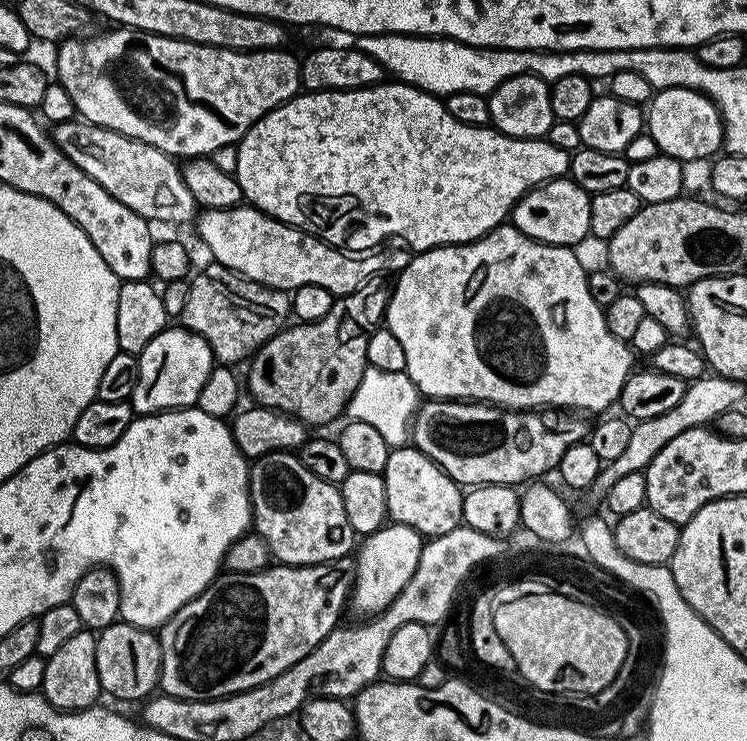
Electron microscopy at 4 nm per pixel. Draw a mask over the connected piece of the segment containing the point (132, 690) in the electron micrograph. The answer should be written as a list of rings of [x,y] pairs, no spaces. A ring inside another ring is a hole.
[[[117,622],[99,629],[98,682],[105,693],[116,700],[140,700],[151,697],[160,682],[160,641],[155,631]]]

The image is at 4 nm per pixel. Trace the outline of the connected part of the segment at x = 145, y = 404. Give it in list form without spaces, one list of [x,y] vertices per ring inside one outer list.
[[[169,326],[150,341],[139,354],[138,382],[132,391],[133,413],[171,412],[173,408],[193,407],[214,367],[210,346],[198,334],[183,326]]]

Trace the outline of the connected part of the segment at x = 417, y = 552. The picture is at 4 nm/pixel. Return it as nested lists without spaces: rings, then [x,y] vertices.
[[[395,522],[385,523],[377,532],[363,537],[364,544],[355,553],[356,579],[350,593],[350,608],[357,612],[357,617],[371,618],[388,609],[390,602],[410,582],[414,570],[418,570],[418,558],[422,554],[426,540],[410,526]]]

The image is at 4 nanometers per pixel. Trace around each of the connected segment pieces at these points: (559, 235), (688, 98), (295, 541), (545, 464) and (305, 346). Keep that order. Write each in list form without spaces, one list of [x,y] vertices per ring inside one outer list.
[[[570,178],[550,180],[546,184],[534,188],[521,198],[512,208],[510,223],[522,234],[534,238],[543,244],[563,244],[565,246],[576,246],[579,240],[589,239],[590,236],[590,196],[584,192]]]
[[[693,88],[659,89],[646,108],[646,132],[654,138],[657,149],[663,155],[672,156],[681,162],[704,159],[707,161],[724,148],[724,119],[720,117],[718,106],[709,96],[703,96]]]
[[[268,452],[251,461],[248,470],[248,497],[252,503],[254,530],[272,551],[273,561],[293,566],[325,564],[353,551],[354,533],[346,518],[346,510],[342,507],[339,487],[330,482],[322,482],[322,478],[310,474],[310,470],[302,466],[299,455],[290,452]]]
[[[428,398],[416,410],[410,440],[461,486],[520,486],[553,471],[562,454],[587,437],[589,425],[579,419],[583,420],[568,410],[548,410],[541,414],[536,410],[509,410],[483,402]]]
[[[381,278],[365,280],[355,288],[349,296],[333,299],[330,314],[326,318],[318,318],[307,322],[296,322],[285,327],[274,338],[269,340],[251,357],[246,376],[246,392],[253,396],[255,403],[261,408],[273,408],[285,412],[287,416],[298,418],[306,425],[328,424],[341,415],[345,415],[354,390],[358,390],[358,382],[362,382],[362,374],[369,368],[366,358],[366,342],[370,342],[370,334],[381,327],[382,317],[388,310],[390,284]]]

